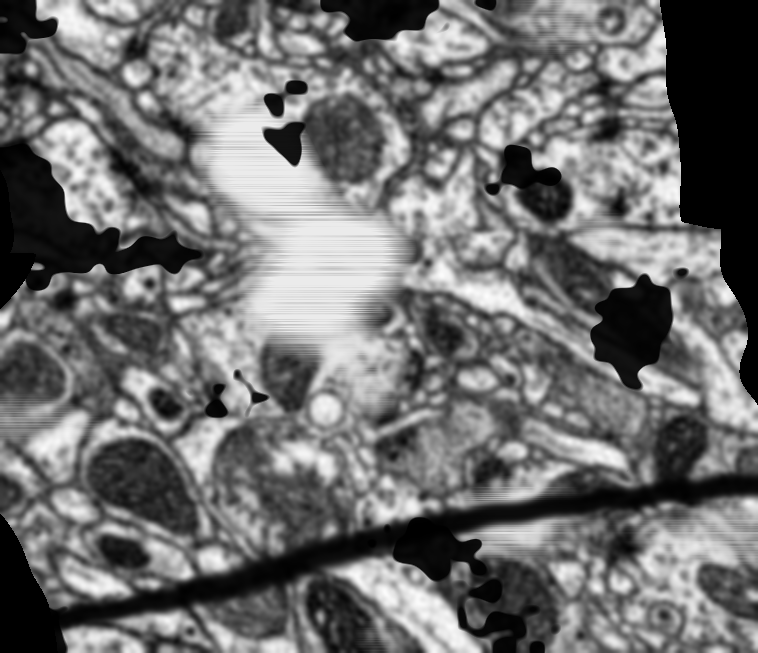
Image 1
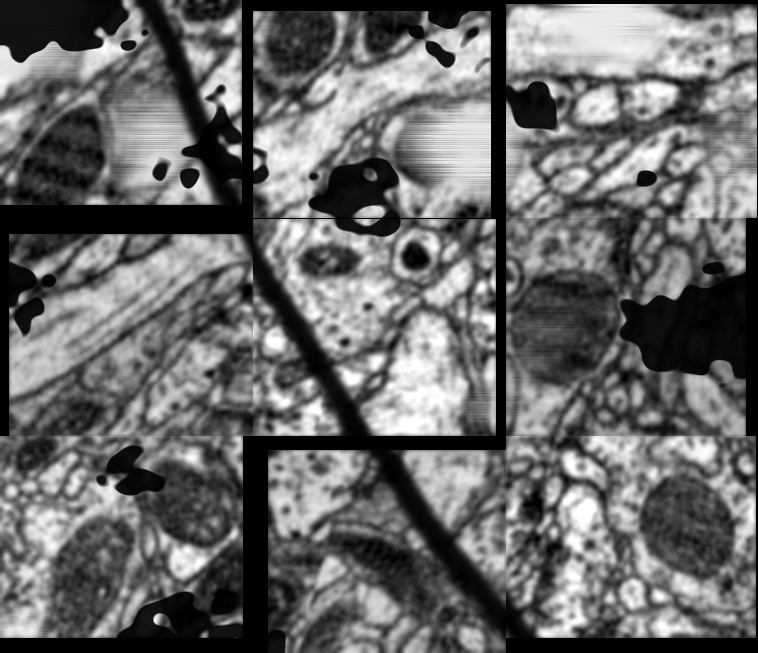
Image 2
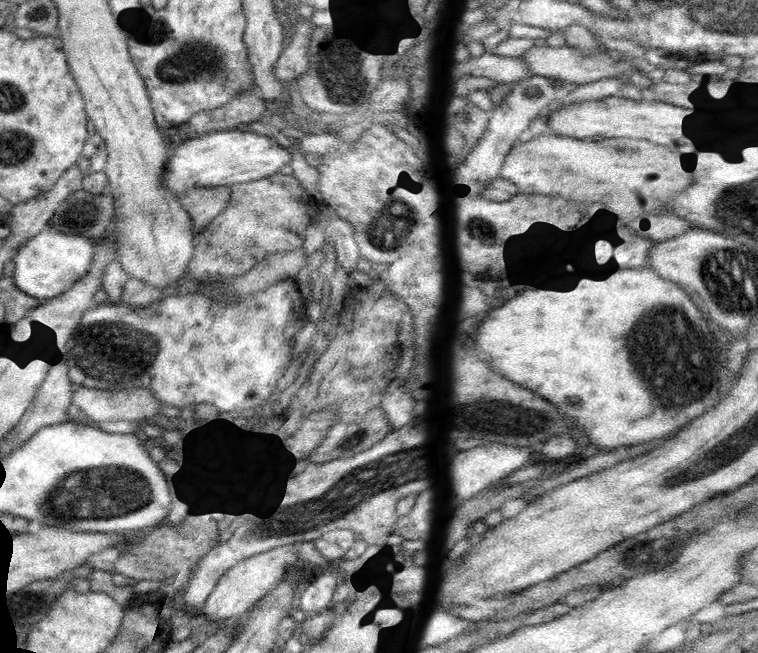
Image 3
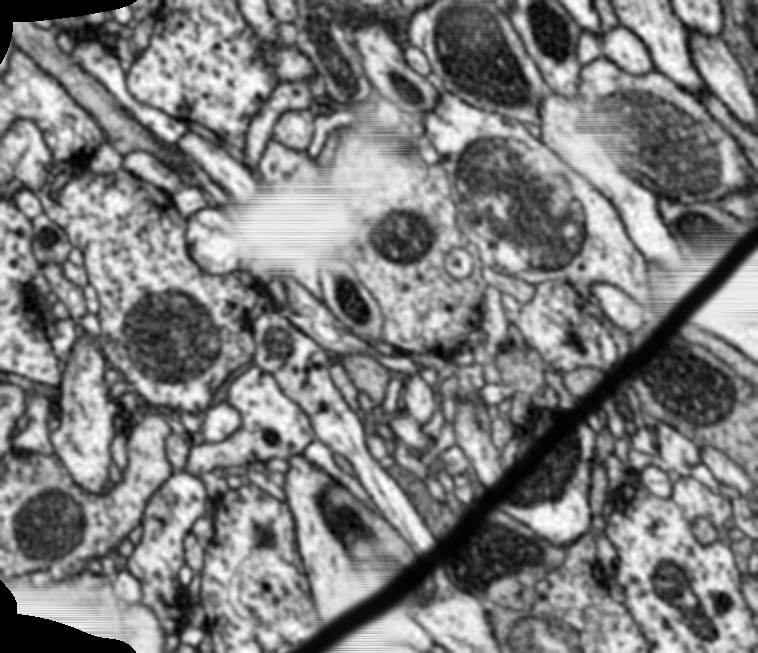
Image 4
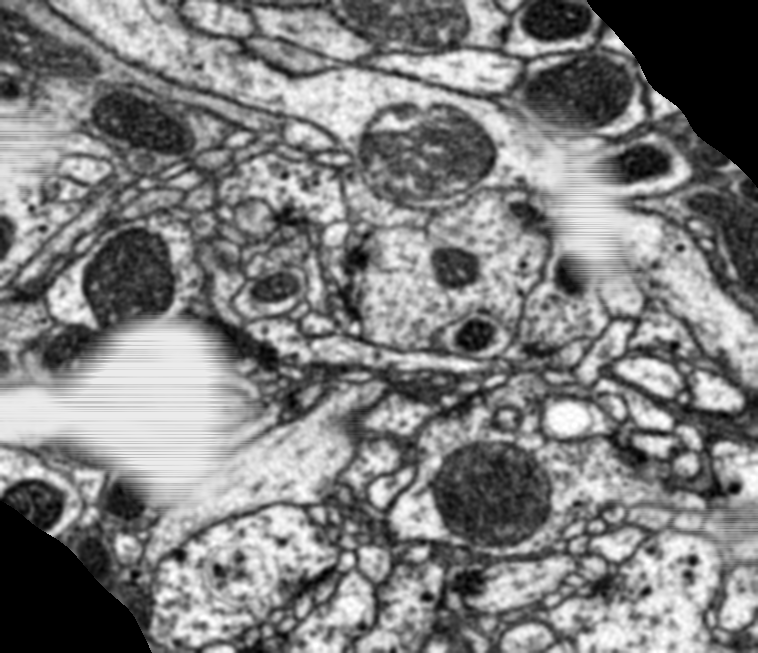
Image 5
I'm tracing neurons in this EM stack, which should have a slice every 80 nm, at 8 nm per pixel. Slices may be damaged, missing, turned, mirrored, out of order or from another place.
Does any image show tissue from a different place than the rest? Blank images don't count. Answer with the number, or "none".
3

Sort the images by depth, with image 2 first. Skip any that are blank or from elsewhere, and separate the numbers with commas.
2, 5, 4, 1

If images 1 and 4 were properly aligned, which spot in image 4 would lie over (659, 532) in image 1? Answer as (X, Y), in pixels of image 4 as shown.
(623, 534)

